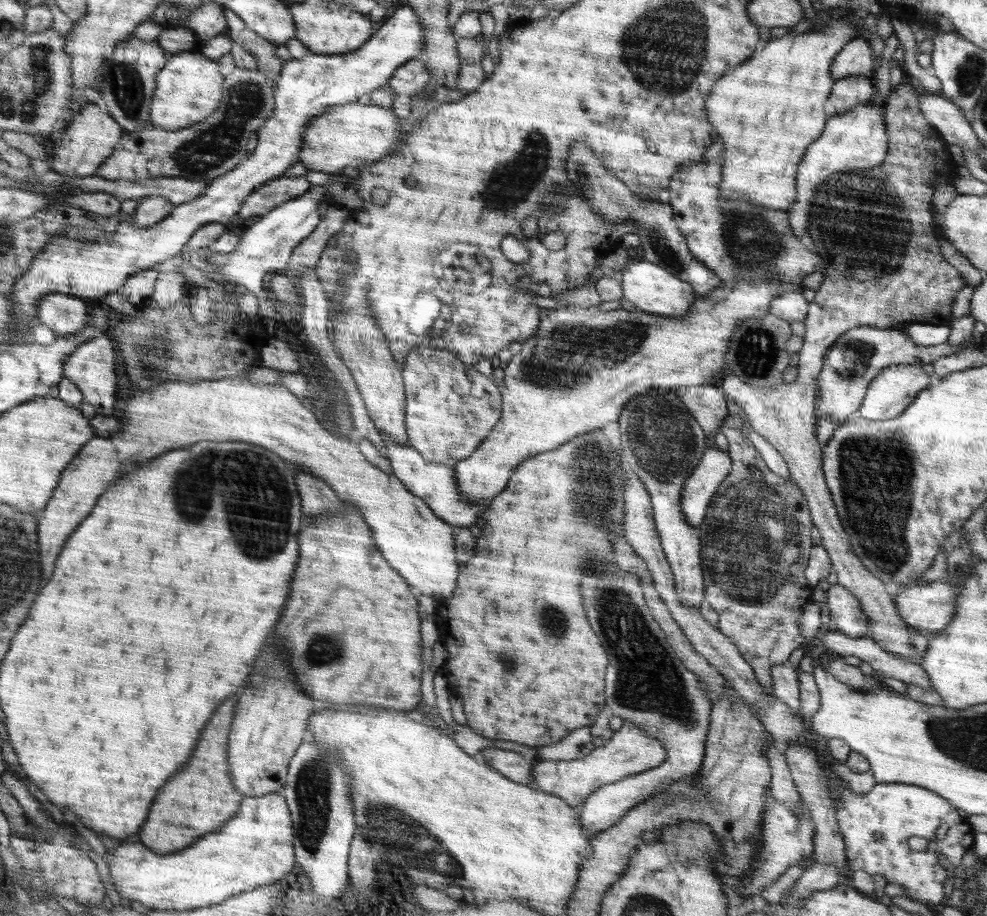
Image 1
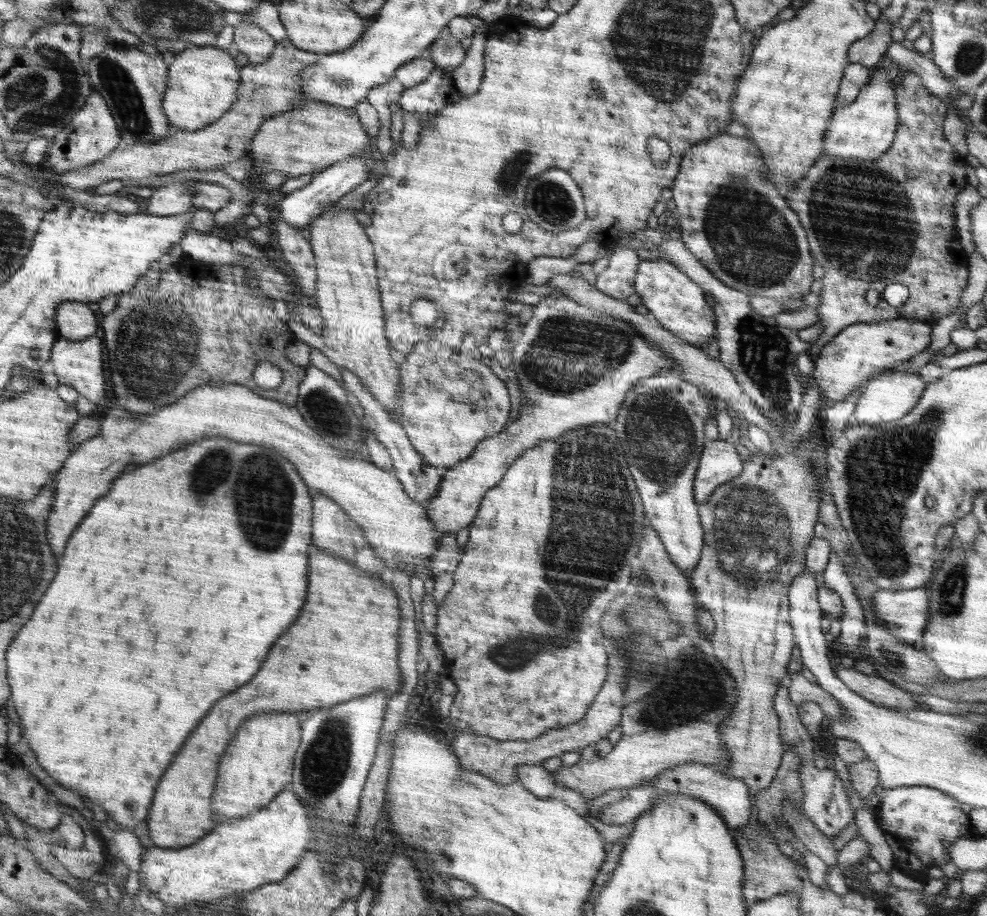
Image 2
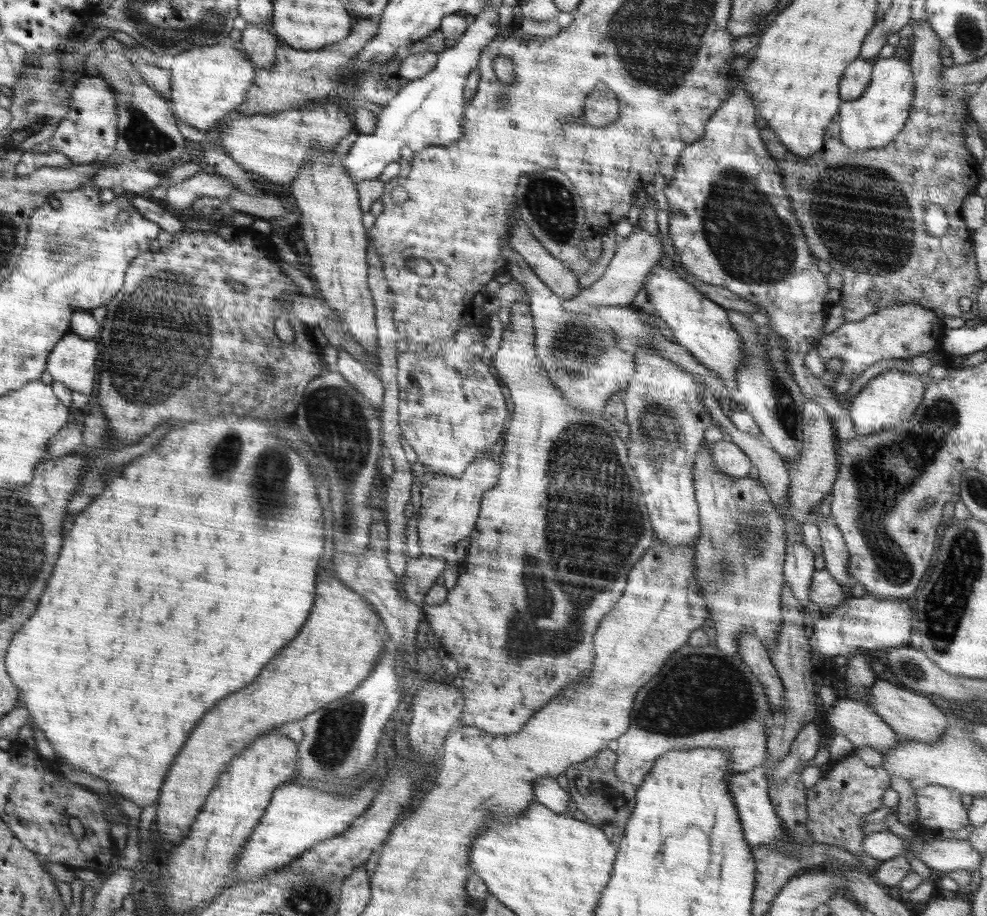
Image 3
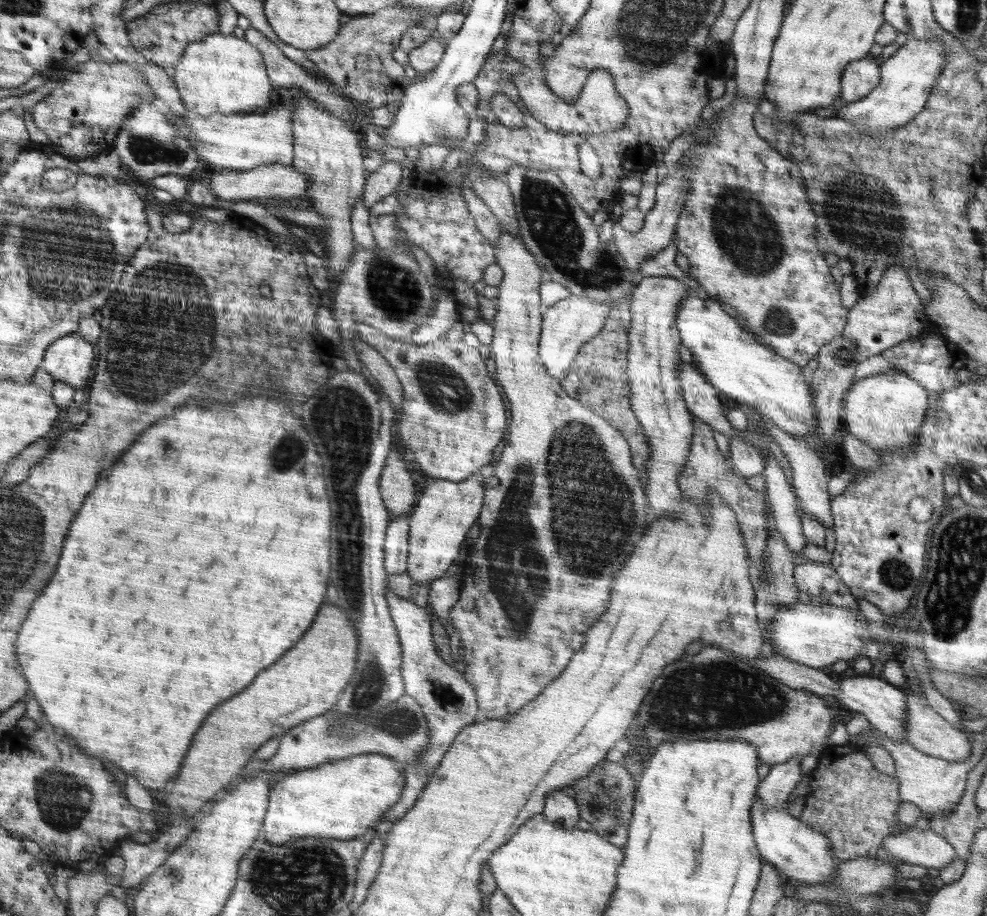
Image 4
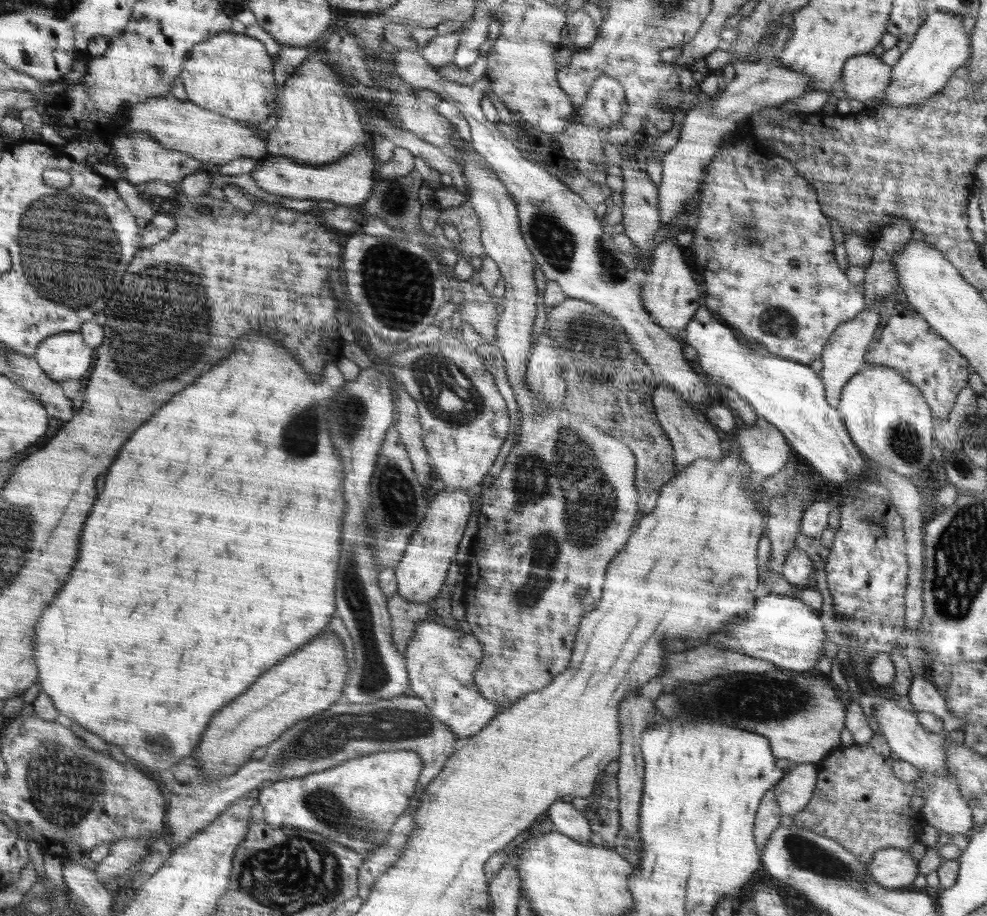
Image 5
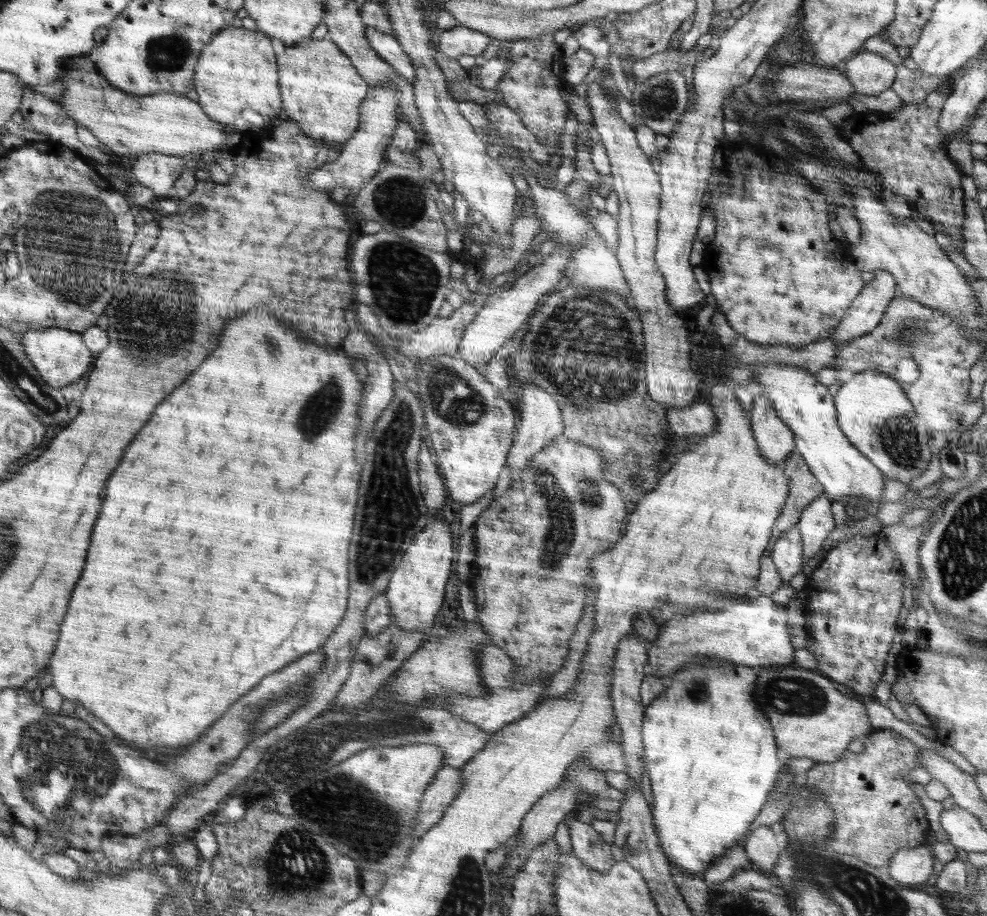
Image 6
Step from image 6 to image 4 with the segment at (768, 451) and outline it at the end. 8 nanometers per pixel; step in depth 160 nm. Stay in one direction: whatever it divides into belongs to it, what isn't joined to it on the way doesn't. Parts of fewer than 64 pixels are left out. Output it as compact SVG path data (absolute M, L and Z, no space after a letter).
M730 437L730 456L732 460L729 462L732 470L736 471L743 477L750 478L756 474L763 474L767 467L765 454L752 444L742 440L740 437Z

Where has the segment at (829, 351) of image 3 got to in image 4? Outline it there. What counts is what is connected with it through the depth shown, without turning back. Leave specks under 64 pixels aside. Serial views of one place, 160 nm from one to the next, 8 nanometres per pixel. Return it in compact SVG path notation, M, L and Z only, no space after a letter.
M896 263L883 272L878 287L862 295L858 302L849 308L842 338L856 345L858 357L864 360L906 340L922 338L924 332L937 331L936 324L925 315L925 305L912 288L905 266Z

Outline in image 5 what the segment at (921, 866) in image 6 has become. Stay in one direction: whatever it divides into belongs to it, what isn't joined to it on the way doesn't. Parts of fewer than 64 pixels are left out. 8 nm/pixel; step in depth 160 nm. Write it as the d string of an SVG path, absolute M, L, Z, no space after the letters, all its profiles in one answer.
M896 847L879 850L874 854L872 862L866 863L872 880L880 885L880 888L884 887L889 889L902 889L909 884L912 884L919 874L918 865L919 863L910 855L910 853L907 853L905 849Z

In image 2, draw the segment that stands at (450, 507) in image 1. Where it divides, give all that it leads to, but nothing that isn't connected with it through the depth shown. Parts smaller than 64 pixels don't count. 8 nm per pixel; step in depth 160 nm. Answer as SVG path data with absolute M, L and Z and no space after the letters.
M341 368L340 371L344 386L360 402L360 406L364 408L364 420L368 423L369 430L375 436L375 439L380 441L388 449L390 458L393 460L394 476L402 481L407 495L411 497L411 500L416 500L423 504L430 502L438 494L440 484L442 484L443 469L436 465L428 464L425 457L411 443L403 425L399 425L392 420L385 406L379 400L376 400L375 396L372 396L368 387L360 380L360 377L356 373L350 372L346 368Z

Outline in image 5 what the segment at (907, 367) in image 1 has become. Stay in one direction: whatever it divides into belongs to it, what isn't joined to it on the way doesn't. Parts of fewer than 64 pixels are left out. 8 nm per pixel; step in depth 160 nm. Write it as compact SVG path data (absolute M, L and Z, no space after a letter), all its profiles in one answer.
M896 369L860 370L844 385L836 409L853 443L880 466L915 479L932 462L936 422L922 393Z

